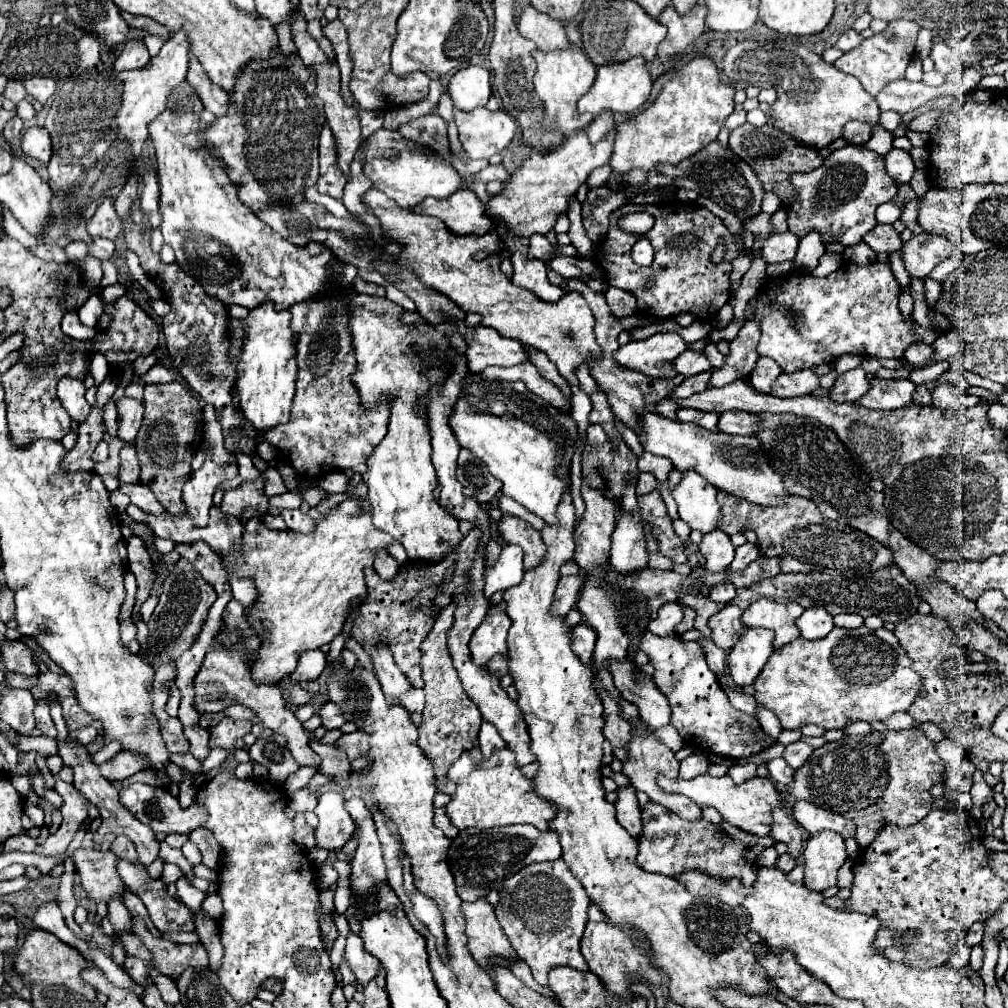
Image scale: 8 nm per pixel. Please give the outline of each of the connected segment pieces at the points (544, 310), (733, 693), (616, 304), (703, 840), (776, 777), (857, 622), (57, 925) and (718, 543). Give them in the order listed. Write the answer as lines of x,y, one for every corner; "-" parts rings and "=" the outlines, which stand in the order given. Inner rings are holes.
374,187
363,195
363,202
369,204
373,212
381,218
385,236
403,244
403,252
397,258
401,266
413,268
419,274
423,284
433,286
435,290
439,290
441,294
457,302
465,312
479,312
483,316
481,324
495,328
503,336
521,340
549,356
549,360
559,368
559,374
567,378
567,382
573,388
571,418
577,422
579,438
583,438
585,430
589,428
591,402
589,402
589,396
583,394
577,386
575,368
581,362
587,362
589,358
595,358
597,354
601,354
601,348
593,332
595,318
585,298
573,292
573,294
565,294
561,302
549,304
549,302
541,302
535,294
529,294
529,290
515,286
499,270
501,238
497,236
497,232
487,232
483,236
451,234
439,218
429,218
423,214
415,214
411,210
405,210
397,206
397,202
393,202
391,198
387,198
384,192
-
479,250
487,252
489,256
485,260
475,260
473,254
=
729,686
729,688
727,688
727,698
729,698
729,702
731,702
737,710
741,710
741,712
745,712
745,714
751,714
751,716
755,716
757,702
755,702
755,698
753,698
753,696
745,694
741,688
733,688
733,686
=
609,286
604,293
609,308
613,310
615,316
633,316
637,312
637,298
627,292
614,286
=
647,802
641,810
643,834
639,838
637,864
647,872
659,872
665,876
675,876
685,870
701,870
717,878
739,878
743,884
751,886
755,870
745,858
745,844
733,838
725,838
725,832
707,820
689,822
673,814
661,804
=
775,758
767,764
769,768
769,778
775,782
775,784
781,784
781,786
787,786
791,780
793,780
793,770
791,766
783,760
783,758
=
837,614
835,626
839,628
859,628
863,624
863,616
859,614
=
51,902
51,904
39,906
39,910
35,912
33,922
35,922
41,930
55,934
57,938
61,938
63,942
67,942
69,946
75,946
77,950
81,950
81,952
85,954
85,958
91,960
91,946
89,946
85,940
77,938
77,936
67,928
67,924
65,924
65,920
63,920
63,914
61,914
61,910
59,910
57,904
=
719,528
703,534
703,540
699,542
699,552
705,556
705,568
709,572
727,570
735,558
735,546
731,544
731,538

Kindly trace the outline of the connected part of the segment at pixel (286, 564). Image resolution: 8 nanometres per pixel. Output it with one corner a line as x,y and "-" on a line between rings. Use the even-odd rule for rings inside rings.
349,498
339,504
339,510
331,510
323,522
317,522
313,534
297,534
289,532
275,532
269,530
265,524
249,518
243,526
243,540
241,552
237,558
237,576
239,578
253,578
257,590
257,602
251,608
245,608
245,618
249,622
249,634
257,634
261,646
257,654
249,658
251,678
257,684
279,684
285,680
297,666
297,660
303,652
315,650
323,644
329,644
343,628
353,598
365,598
367,588
363,586
363,570
373,566
373,554
379,548
387,548
393,538
371,524
371,514
355,516
359,508
359,498

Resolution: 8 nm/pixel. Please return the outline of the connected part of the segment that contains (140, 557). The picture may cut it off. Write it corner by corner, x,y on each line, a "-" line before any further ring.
132,534
127,540
127,554
129,554
129,570
135,574
137,578
137,602
133,606
133,614
139,614
141,604
149,598
149,592
153,588
153,564
151,564
151,556
145,550
143,540
139,540
139,536

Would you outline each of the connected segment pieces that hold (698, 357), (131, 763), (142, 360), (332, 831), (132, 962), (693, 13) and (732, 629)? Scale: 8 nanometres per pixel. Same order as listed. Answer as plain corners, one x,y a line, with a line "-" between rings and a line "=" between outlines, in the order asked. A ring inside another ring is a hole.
685,350
685,354
677,356
677,360
673,360
673,366
683,376
693,376
693,374
711,370
707,356
703,352
695,352
695,350
=
119,752
117,758
111,758
103,766
99,766
101,776
107,778
109,782
125,780
125,778
133,776
135,772
139,772
141,768
143,768
143,758
133,752
=
154,352
148,355
141,355
134,362
134,372
137,376
145,375
148,370
153,367
153,365
157,362
158,358
=
325,792
319,798
315,814
319,818
319,828
315,832
315,848
341,850
353,836
355,826
343,808
343,796
339,792
=
127,956
127,960
125,960
125,966
123,966
123,970
137,982
137,984
141,984
143,988
147,986
147,984
151,984
151,978
149,978
149,968
145,966
145,962
141,962
139,958
133,958
133,956
=
701,4
693,6
693,10
689,10
687,14
677,14
677,10
673,6
667,6
657,18
669,30
665,40
657,46
659,60
665,62
667,58
671,58
675,54
685,52
685,48
703,34
705,16
707,16
707,8
=
727,604
721,612
717,612
713,618
709,618
707,626
711,628
711,638
713,638
715,646
719,646
723,650
731,650
733,642
737,642
735,632
743,628
741,614
743,614
741,608

